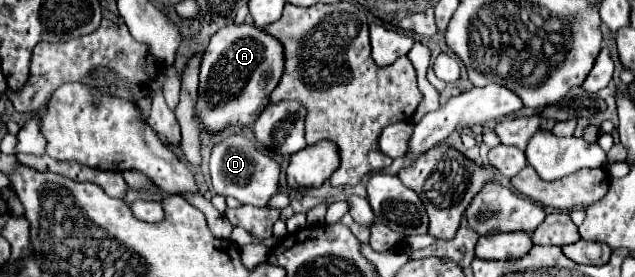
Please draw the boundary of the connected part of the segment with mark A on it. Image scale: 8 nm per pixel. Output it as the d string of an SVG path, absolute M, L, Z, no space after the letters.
M242 23L220 29L204 53L200 65L200 91L196 111L202 125L216 133L228 125L252 125L270 103L270 93L284 71L284 47L264 29Z

